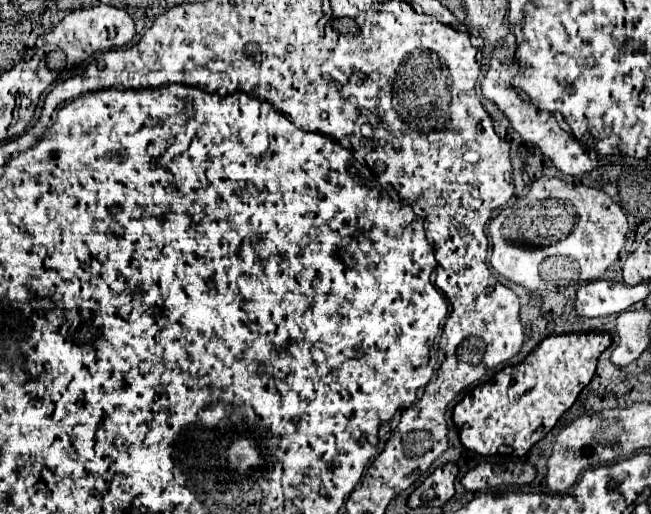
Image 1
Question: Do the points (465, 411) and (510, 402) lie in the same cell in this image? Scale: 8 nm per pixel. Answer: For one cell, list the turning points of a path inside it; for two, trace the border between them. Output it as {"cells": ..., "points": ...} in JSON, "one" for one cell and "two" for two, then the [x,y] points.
{"cells":"one","points":[[476,417],[486,410]]}

